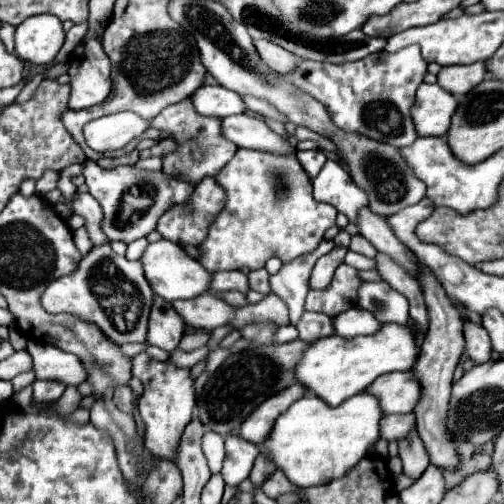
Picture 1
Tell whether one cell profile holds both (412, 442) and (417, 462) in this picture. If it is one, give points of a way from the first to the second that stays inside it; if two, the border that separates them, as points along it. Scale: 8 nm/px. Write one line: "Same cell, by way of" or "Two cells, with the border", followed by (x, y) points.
Same cell, by way of (417, 452)

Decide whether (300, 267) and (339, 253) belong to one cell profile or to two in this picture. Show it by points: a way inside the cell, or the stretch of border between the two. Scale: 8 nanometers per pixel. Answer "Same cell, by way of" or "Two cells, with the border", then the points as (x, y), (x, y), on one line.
Two cells, with the border (309, 290), (309, 278), (317, 260), (331, 252), (336, 245)

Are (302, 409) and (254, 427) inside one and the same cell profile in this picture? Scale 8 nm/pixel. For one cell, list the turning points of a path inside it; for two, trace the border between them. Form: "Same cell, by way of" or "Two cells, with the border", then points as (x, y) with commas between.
Two cells, with the border (260, 445), (269, 439), (277, 418), (283, 412), (286, 412), (288, 407), (291, 407), (297, 400), (304, 398), (308, 393)

